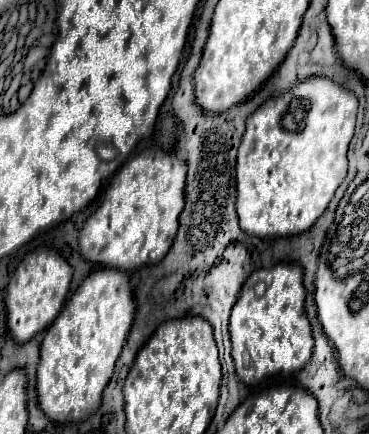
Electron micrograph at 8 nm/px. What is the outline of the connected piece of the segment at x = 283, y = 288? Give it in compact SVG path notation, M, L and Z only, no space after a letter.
M276 264L250 274L232 308L230 336L236 374L244 384L258 382L278 372L292 374L302 370L314 348L310 322L304 312L302 268L296 264Z

